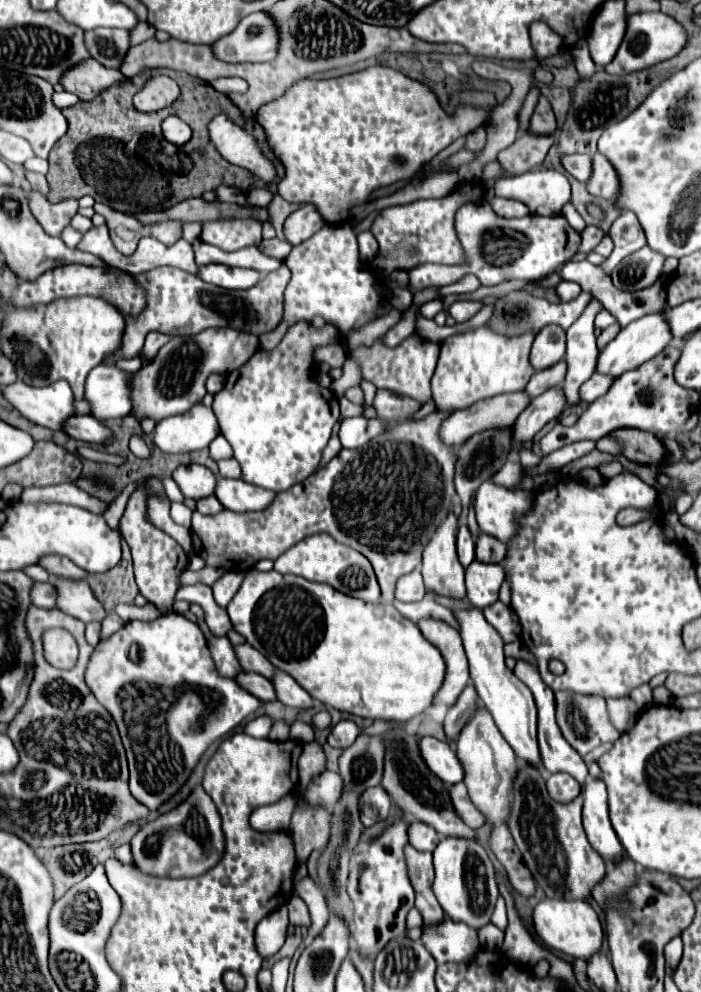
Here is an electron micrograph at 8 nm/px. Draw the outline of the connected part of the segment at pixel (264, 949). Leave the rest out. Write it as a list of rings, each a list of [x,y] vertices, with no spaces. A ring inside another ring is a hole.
[[[272,911],[266,915],[256,927],[256,945],[262,957],[270,957],[278,953],[284,945],[286,929],[288,929],[288,911]]]

